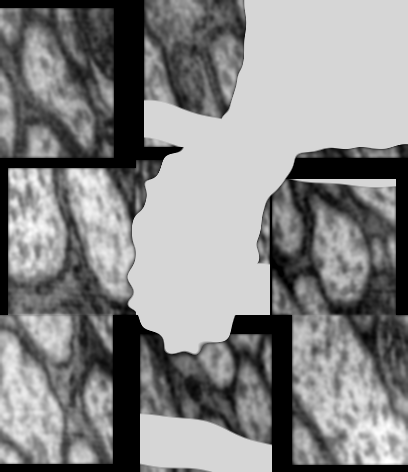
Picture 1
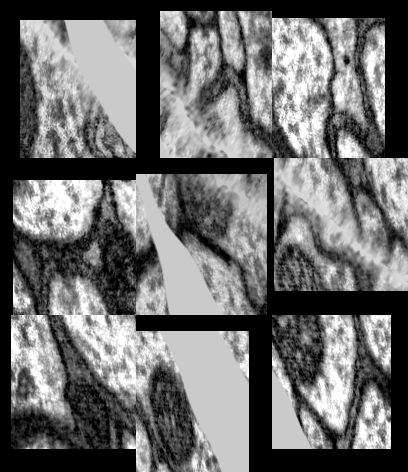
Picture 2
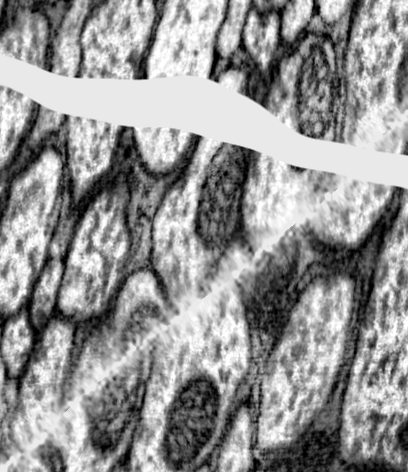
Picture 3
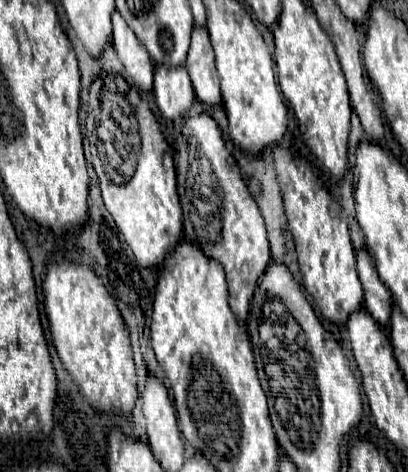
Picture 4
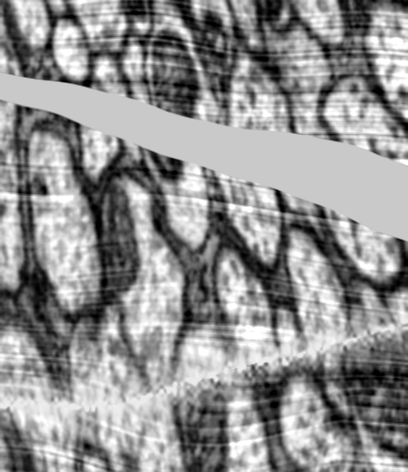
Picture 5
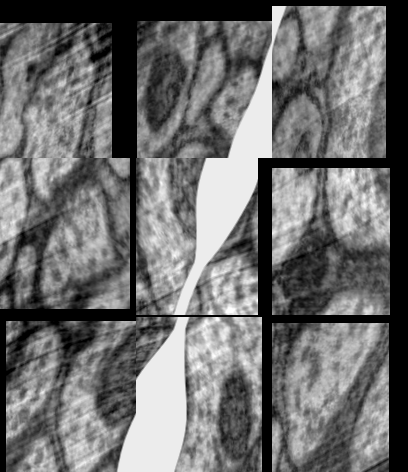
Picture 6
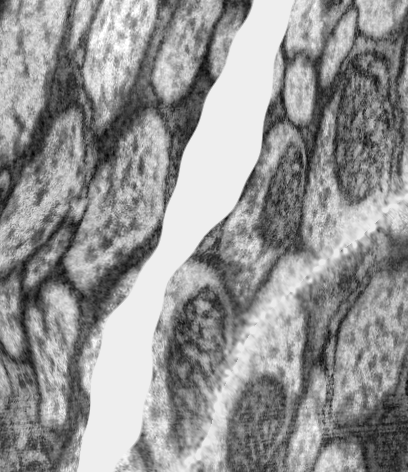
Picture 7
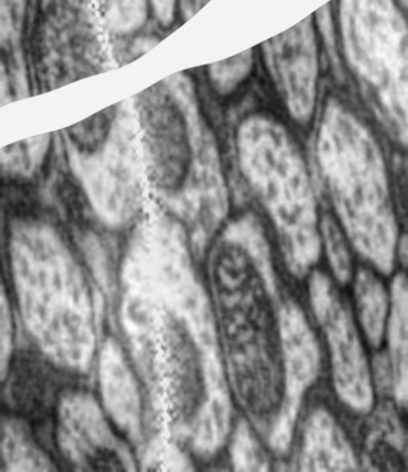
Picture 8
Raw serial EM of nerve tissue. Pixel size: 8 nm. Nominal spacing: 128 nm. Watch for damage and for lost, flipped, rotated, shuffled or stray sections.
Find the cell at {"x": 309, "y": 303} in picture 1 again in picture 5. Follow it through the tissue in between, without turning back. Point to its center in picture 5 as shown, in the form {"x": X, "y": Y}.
{"x": 288, "y": 333}

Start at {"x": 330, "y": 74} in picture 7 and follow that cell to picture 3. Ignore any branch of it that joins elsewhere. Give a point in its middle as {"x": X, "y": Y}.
{"x": 294, "y": 19}

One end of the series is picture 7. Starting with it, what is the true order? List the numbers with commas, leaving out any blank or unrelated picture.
7, 8, 4, 3, 2, 6, 5, 1

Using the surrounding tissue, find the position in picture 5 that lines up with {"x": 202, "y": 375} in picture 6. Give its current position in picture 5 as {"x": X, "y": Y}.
{"x": 166, "y": 418}

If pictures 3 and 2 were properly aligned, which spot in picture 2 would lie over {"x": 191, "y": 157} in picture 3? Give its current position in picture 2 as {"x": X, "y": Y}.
{"x": 253, "y": 116}

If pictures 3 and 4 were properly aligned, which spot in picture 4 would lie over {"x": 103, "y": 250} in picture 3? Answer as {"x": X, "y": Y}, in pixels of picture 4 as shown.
{"x": 313, "y": 255}

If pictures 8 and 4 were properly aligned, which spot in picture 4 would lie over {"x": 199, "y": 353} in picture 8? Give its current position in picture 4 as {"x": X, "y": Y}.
{"x": 243, "y": 389}

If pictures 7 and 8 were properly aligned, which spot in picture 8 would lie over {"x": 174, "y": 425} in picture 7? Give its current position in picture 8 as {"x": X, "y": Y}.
{"x": 282, "y": 373}

